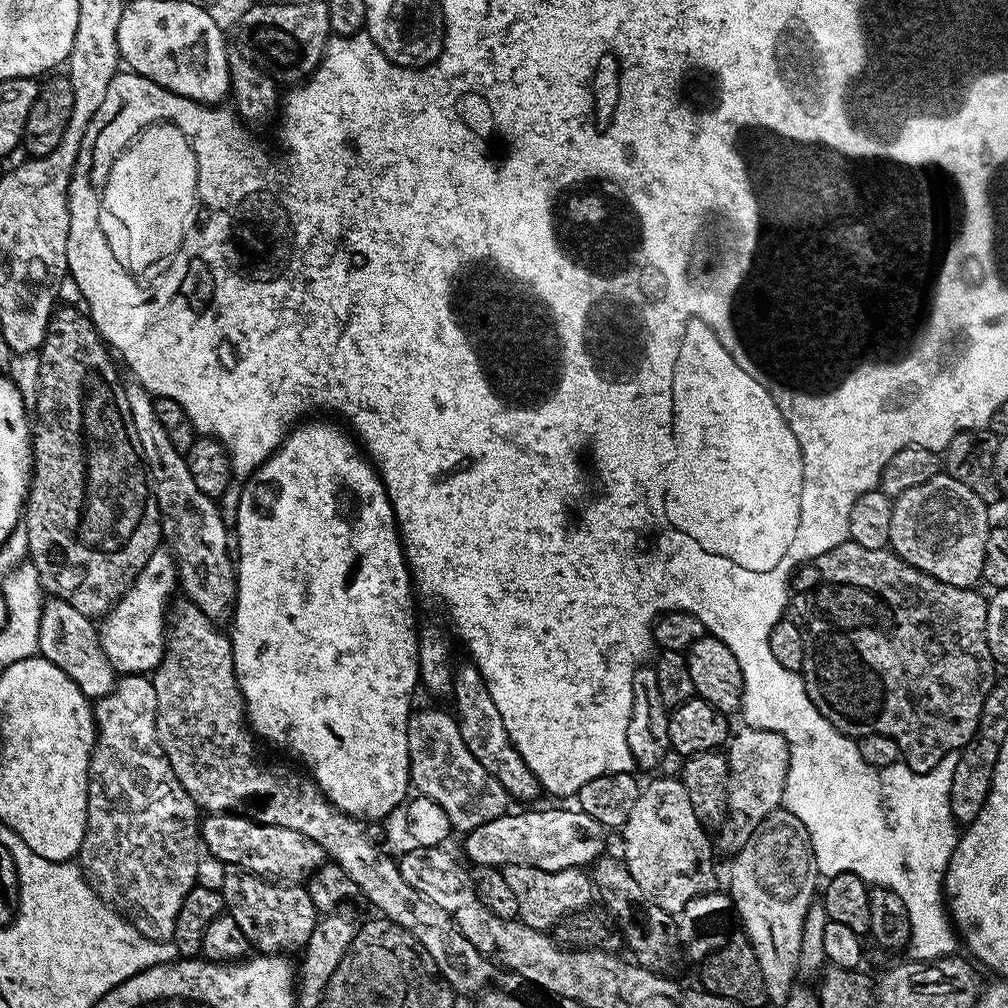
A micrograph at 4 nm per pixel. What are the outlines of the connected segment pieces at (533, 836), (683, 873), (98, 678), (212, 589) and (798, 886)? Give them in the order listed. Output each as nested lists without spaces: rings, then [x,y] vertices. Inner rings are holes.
[[[548,808],[545,812],[515,812],[509,811],[503,816],[494,818],[494,822],[486,822],[463,837],[464,852],[473,860],[473,865],[482,868],[503,869],[505,866],[526,866],[547,872],[557,872],[567,868],[584,868],[592,866],[596,860],[605,855],[604,836],[606,829],[590,814],[572,808]]]
[[[672,776],[643,785],[638,803],[623,826],[623,864],[634,876],[634,881],[642,886],[647,898],[664,911],[683,913],[684,907],[695,896],[717,887],[712,860],[708,857],[708,836],[703,826],[683,779],[676,777],[675,780]]]
[[[53,599],[51,603],[52,620],[44,618],[38,630],[39,655],[54,662],[58,670],[70,674],[84,696],[99,698],[110,694],[110,690],[116,685],[118,674],[102,650],[100,634],[93,617],[78,614],[78,610],[74,610],[74,606],[70,606],[70,602],[65,600]]]
[[[139,382],[131,383],[123,385],[122,395],[134,422],[134,434],[142,442],[144,463],[160,510],[161,531],[177,560],[179,587],[214,622],[231,621],[236,603],[236,571],[233,557],[228,557],[230,532],[226,530],[225,517],[215,499],[198,489],[187,459],[174,450],[174,442],[170,442],[162,422],[158,422],[158,414],[154,414],[153,397],[148,389]]]
[[[777,810],[769,814],[762,823],[752,829],[749,836],[739,845],[740,853],[732,864],[732,888],[730,900],[740,911],[740,920],[744,923],[743,935],[752,943],[758,966],[764,975],[764,985],[768,991],[768,1000],[783,1006],[793,995],[792,983],[801,971],[799,954],[802,951],[803,926],[807,912],[818,896],[818,873],[816,859],[810,842],[810,834],[794,814]]]

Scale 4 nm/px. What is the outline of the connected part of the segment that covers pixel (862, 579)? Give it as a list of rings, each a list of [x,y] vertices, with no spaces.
[[[849,538],[845,540],[844,543],[834,546],[834,550],[826,550],[826,554],[818,554],[814,559],[809,560],[807,564],[803,565],[803,567],[795,573],[794,595],[791,597],[790,604],[793,609],[796,607],[796,613],[794,613],[795,619],[804,630],[806,658],[804,659],[804,670],[802,675],[804,677],[804,685],[806,686],[806,694],[810,694],[810,702],[814,702],[814,706],[818,706],[818,710],[822,715],[824,715],[824,717],[827,718],[839,732],[844,733],[845,736],[853,738],[869,736],[870,734],[882,734],[886,738],[894,738],[894,742],[898,742],[898,746],[900,747],[903,763],[919,773],[928,772],[934,766],[938,766],[938,762],[942,762],[942,758],[946,758],[946,754],[960,752],[976,737],[978,722],[980,721],[980,715],[982,714],[982,706],[986,702],[990,690],[996,686],[996,681],[998,679],[998,665],[996,659],[990,654],[989,644],[986,643],[986,610],[988,609],[988,596],[985,595],[985,593],[980,593],[980,590],[977,590],[976,588],[955,588],[954,586],[950,586],[946,582],[936,580],[934,577],[926,575],[922,570],[910,566],[901,556],[896,555],[895,552],[888,548],[883,548],[882,550],[866,550],[866,546],[858,546],[858,542],[854,542]]]

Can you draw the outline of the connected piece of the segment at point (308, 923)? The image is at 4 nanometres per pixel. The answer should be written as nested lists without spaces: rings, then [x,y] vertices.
[[[229,867],[222,891],[227,915],[242,926],[242,934],[246,934],[249,945],[261,953],[288,954],[291,948],[303,949],[314,934],[318,909],[307,887],[273,882],[253,872],[245,872],[243,868]]]

